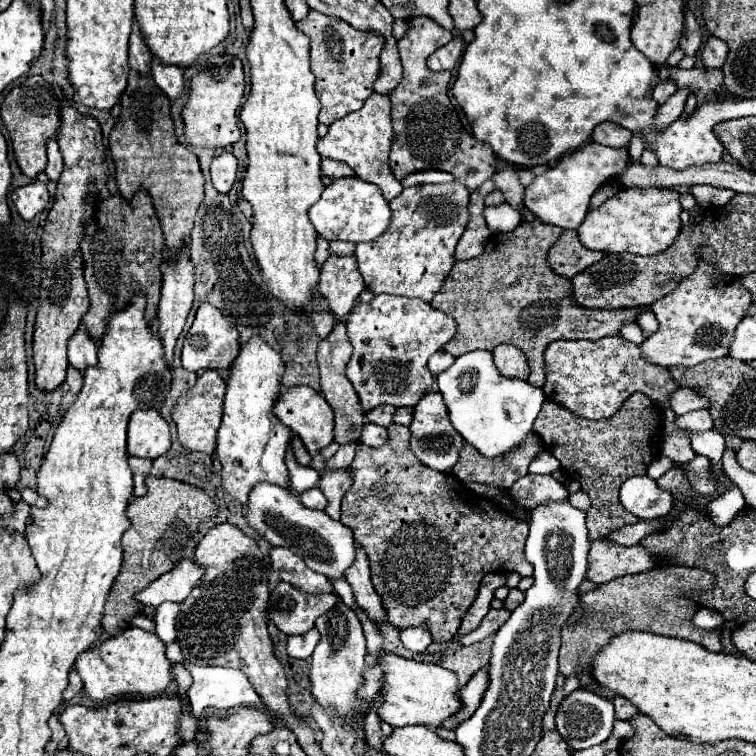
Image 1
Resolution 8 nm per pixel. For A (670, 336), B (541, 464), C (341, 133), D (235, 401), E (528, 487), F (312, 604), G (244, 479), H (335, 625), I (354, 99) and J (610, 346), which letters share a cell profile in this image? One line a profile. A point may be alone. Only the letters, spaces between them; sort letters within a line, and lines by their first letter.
A
B
C
D G
E
F
H
I
J

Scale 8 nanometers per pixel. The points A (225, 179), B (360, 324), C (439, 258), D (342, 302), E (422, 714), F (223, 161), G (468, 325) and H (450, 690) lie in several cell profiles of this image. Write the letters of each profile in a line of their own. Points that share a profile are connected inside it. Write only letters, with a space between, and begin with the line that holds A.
A F
B
C
D
E H
G

